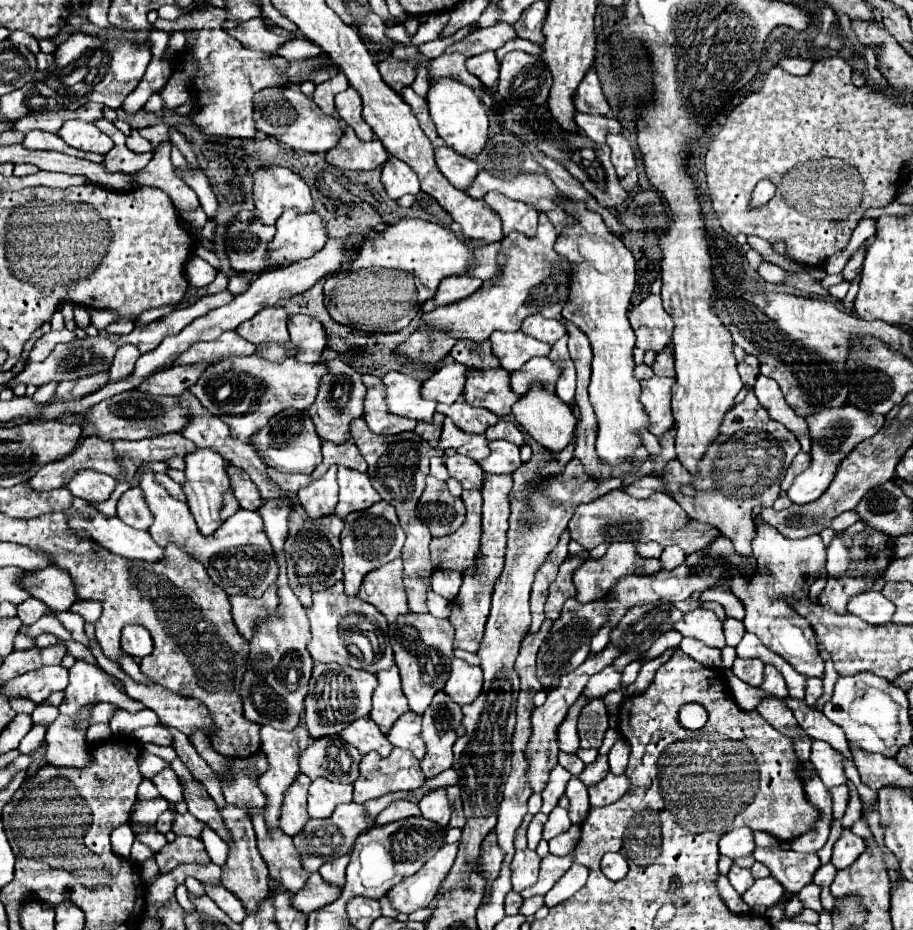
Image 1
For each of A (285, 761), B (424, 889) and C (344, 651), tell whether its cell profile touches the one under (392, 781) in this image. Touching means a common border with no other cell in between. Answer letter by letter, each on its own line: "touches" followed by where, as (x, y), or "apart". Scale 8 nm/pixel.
A: apart
B: apart
C: apart

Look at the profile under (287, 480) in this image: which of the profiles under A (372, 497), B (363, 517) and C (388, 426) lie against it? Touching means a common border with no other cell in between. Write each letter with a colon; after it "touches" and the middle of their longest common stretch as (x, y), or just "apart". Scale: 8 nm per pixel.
A: apart
B: apart
C: apart

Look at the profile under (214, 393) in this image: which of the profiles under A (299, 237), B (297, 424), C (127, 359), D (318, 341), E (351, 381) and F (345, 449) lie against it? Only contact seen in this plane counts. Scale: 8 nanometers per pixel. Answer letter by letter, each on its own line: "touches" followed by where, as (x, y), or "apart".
A: apart
B: touches (273, 416)
C: apart
D: touches (303, 362)
E: touches (318, 386)
F: apart

